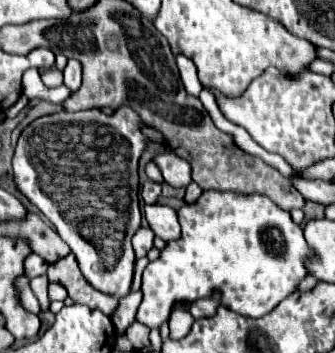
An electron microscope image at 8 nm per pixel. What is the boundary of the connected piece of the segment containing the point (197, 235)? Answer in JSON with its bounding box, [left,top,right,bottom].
[136,191,310,329]

